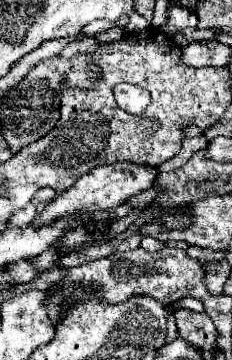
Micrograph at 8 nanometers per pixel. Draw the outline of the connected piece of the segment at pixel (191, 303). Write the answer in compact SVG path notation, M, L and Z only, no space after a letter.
M184 297L176 303L172 303L172 309L180 309L180 307L186 307L186 309L192 309L192 311L204 311L204 305L194 297Z

